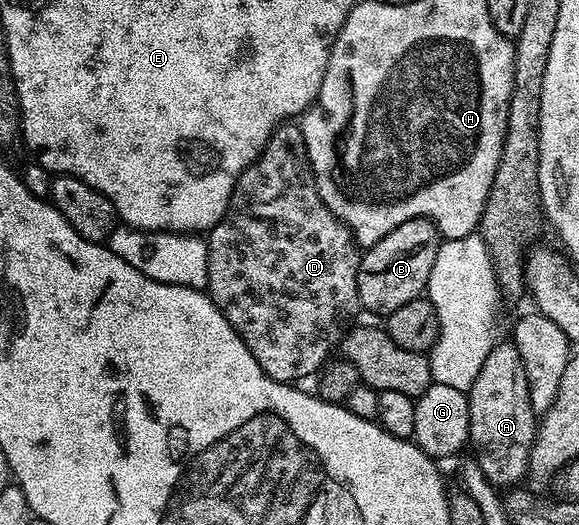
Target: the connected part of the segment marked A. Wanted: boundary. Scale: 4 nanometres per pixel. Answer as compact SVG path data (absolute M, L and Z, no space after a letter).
M501 342L485 360L481 372L467 393L470 406L469 444L477 452L475 459L481 466L485 478L497 490L507 490L516 487L524 474L530 469L531 448L537 431L537 414L532 410L529 398L528 378L525 376L524 363L521 362L520 352L514 343Z

